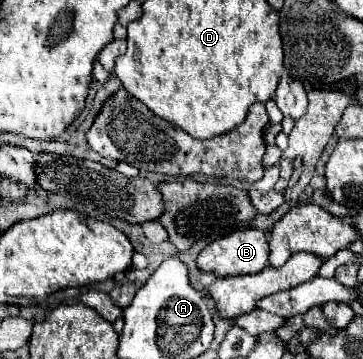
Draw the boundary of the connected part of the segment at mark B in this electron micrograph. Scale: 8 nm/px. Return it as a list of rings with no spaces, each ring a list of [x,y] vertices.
[[[237,229],[211,245],[207,245],[197,265],[201,271],[211,271],[217,277],[259,273],[267,267],[269,243],[261,229]]]

